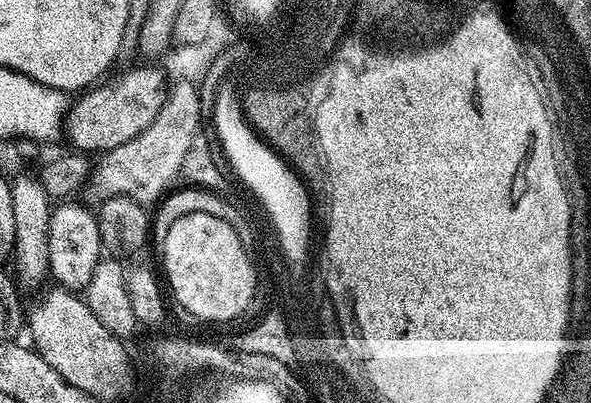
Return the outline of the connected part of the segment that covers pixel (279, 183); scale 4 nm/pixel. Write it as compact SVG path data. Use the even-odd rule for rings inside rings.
M215 95L215 98L218 99L219 105L211 105L211 115L230 165L237 170L238 177L245 182L243 184L248 190L255 189L260 192L273 215L285 215L285 219L281 219L281 223L285 223L285 227L281 227L281 231L285 231L285 239L297 239L297 231L305 231L305 223L309 223L309 215L305 215L305 211L309 211L309 199L313 199L309 181L305 179L299 167L297 175L289 175L289 165L285 161L279 163L249 135L245 125L239 121L241 117L233 99L225 99L225 95Z

